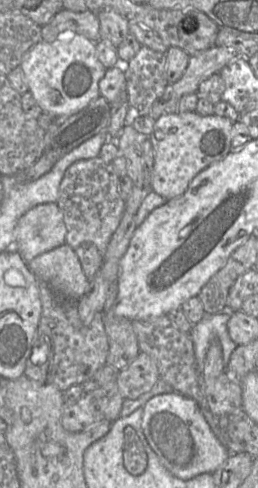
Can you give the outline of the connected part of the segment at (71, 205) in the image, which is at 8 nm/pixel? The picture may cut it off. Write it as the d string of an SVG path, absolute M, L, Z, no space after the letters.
M99 157L77 161L67 169L56 202L62 210L67 230L65 244L73 249L94 244L105 256L126 208L126 201L119 193L119 179L112 162Z

